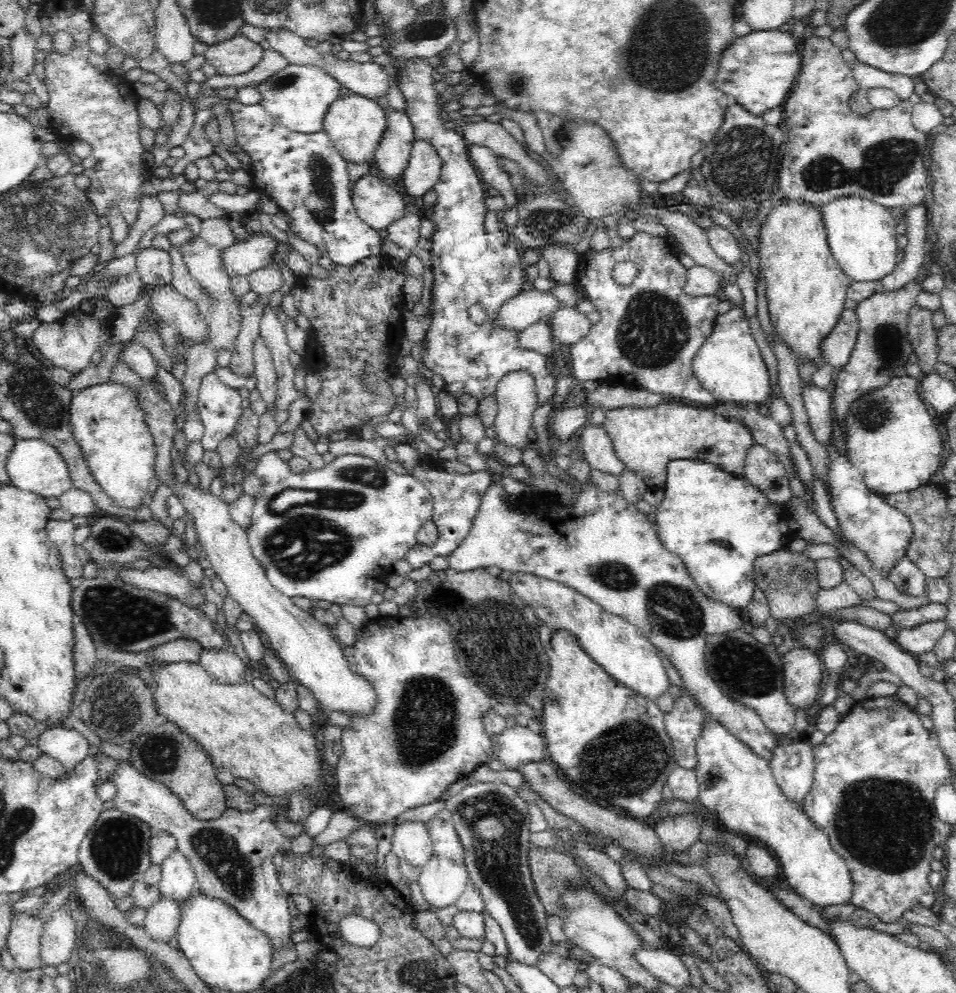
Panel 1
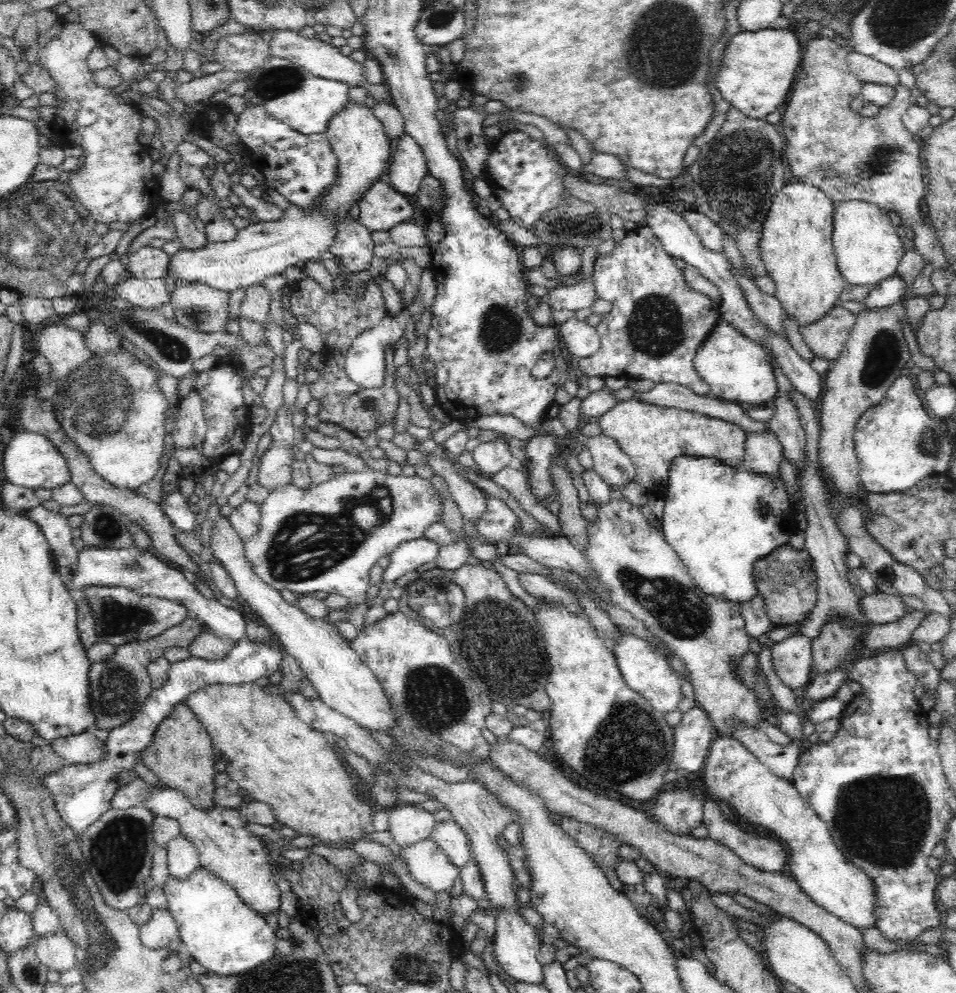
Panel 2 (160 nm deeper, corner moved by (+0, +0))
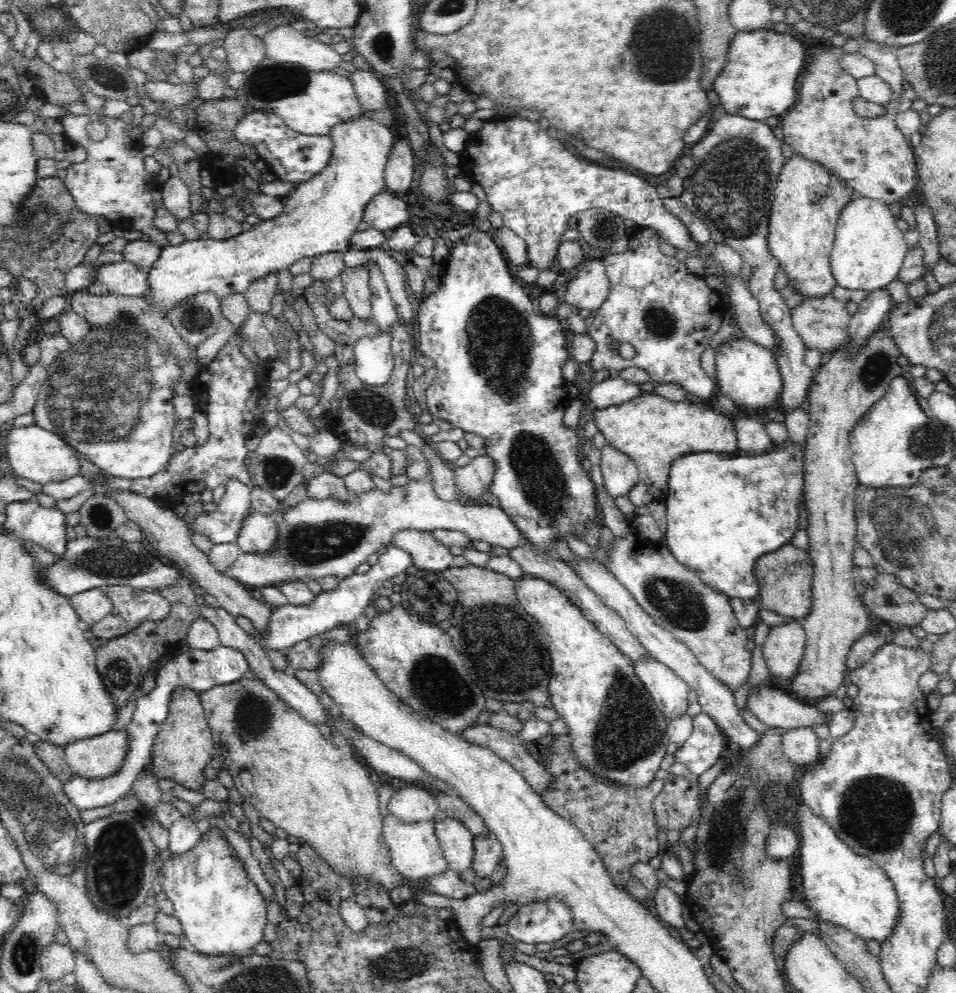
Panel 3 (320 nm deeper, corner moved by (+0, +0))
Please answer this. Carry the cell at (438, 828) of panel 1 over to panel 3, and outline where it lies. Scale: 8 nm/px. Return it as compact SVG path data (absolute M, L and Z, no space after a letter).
M446 817L434 822L435 833L444 851L450 870L462 872L470 869L474 856L474 835L458 819Z

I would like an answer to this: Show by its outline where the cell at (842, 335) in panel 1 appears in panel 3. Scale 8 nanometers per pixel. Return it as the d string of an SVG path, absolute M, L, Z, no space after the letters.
M831 294L822 298L802 301L791 310L793 327L807 348L816 348L822 353L836 351L846 340L852 315L846 310L846 303Z

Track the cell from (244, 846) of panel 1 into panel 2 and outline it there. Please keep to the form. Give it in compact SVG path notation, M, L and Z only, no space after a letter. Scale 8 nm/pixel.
M164 784L163 787L150 789L150 796L140 806L150 810L154 816L178 821L181 836L190 840L194 848L198 849L199 864L202 868L234 889L239 900L242 900L251 912L258 913L258 916L268 916L272 910L280 908L280 889L266 860L266 850L260 844L258 836L246 830L246 820L240 816L237 809L214 804L209 812L202 812L202 809L196 809L179 790Z

